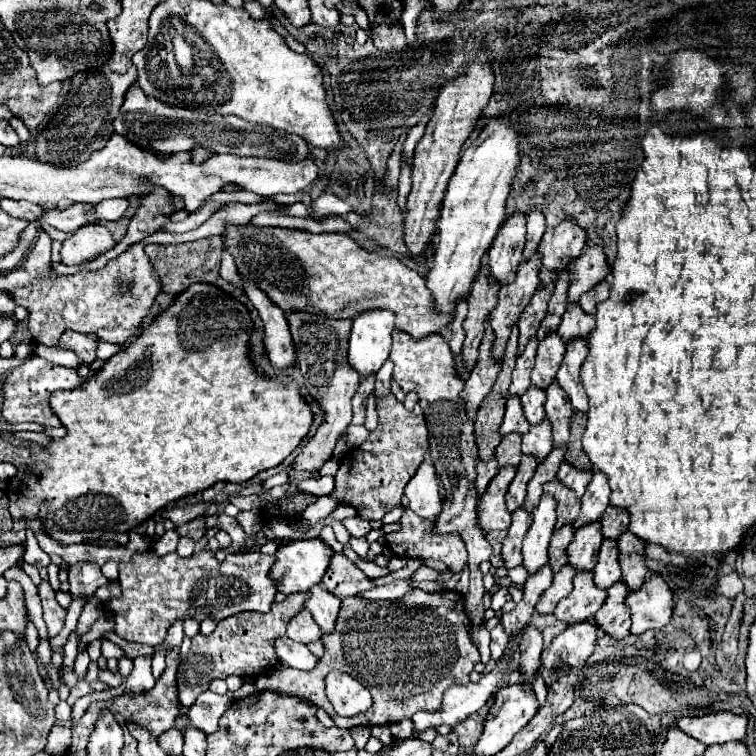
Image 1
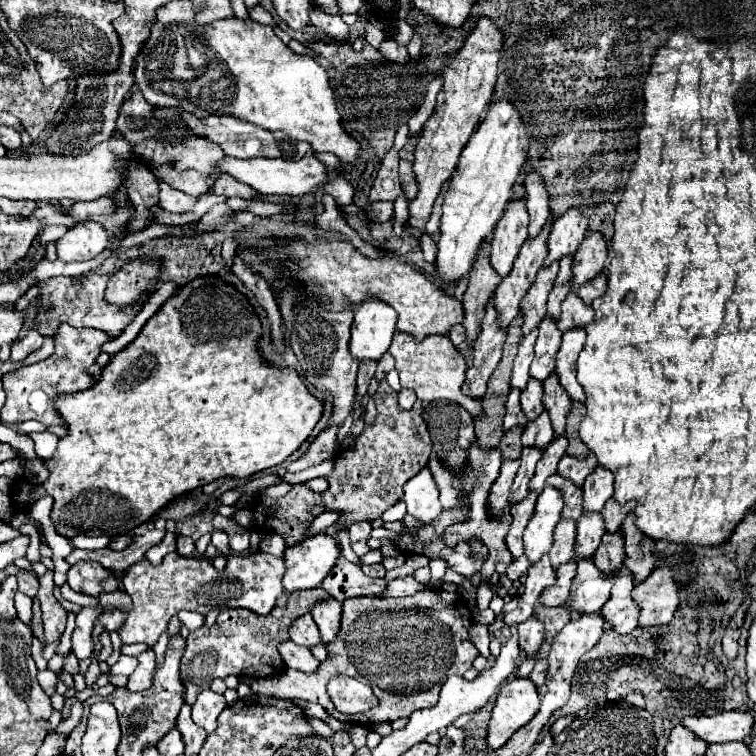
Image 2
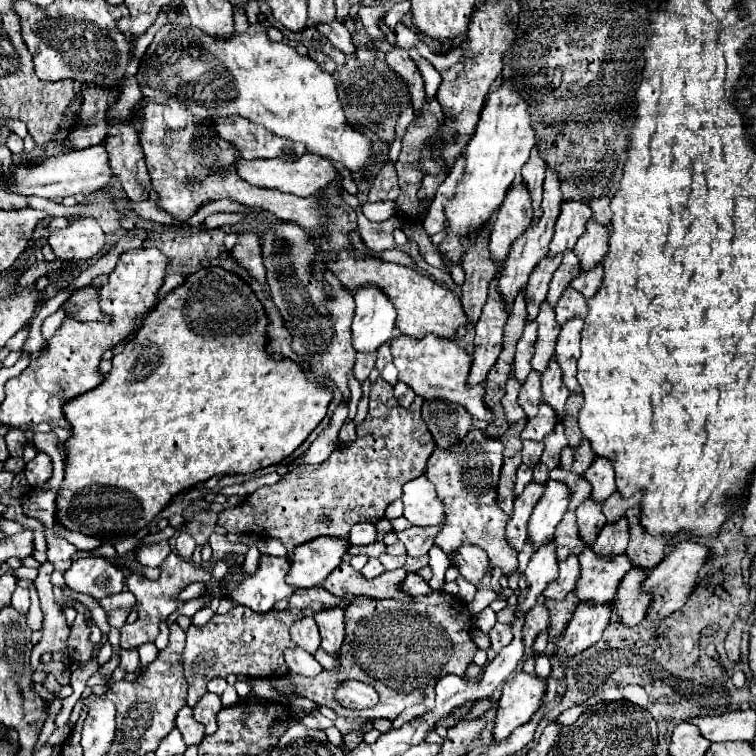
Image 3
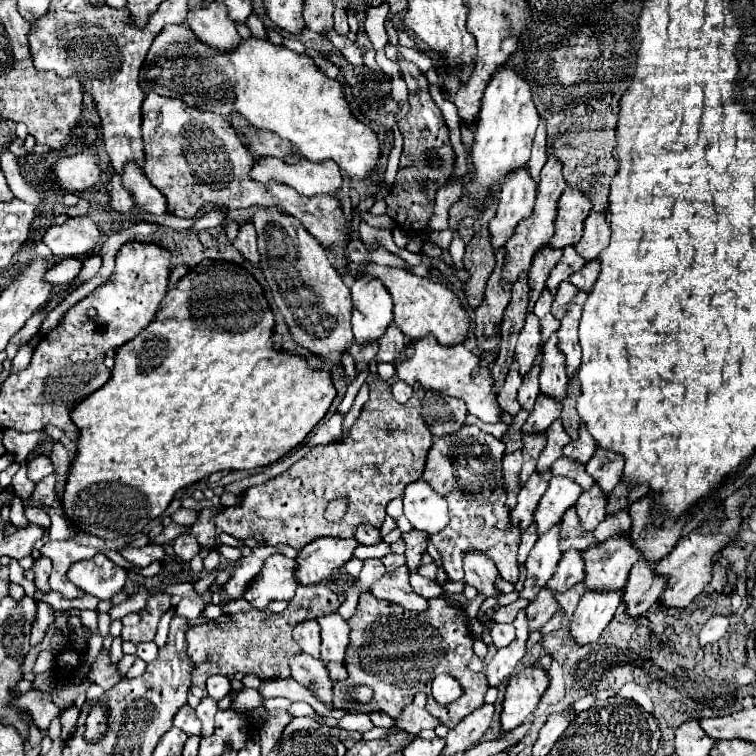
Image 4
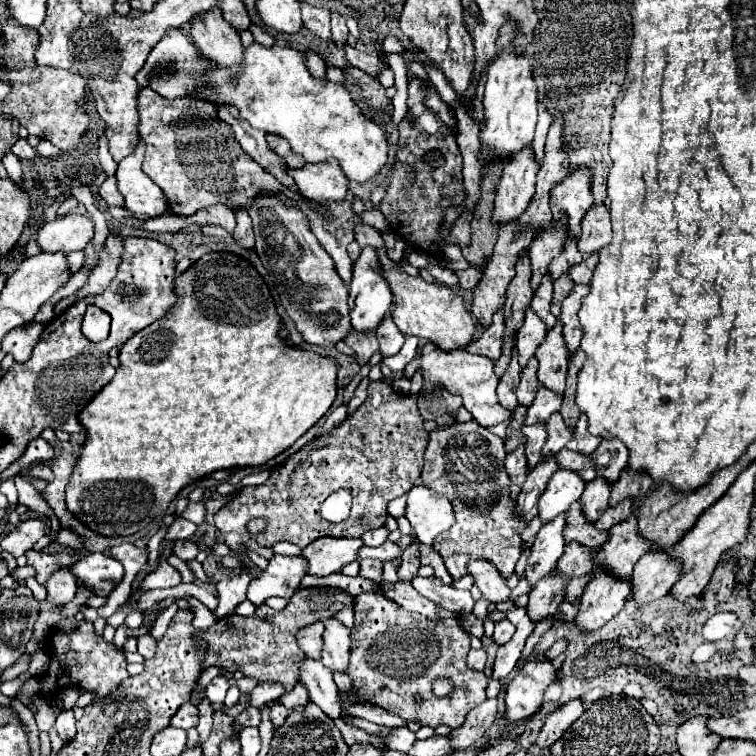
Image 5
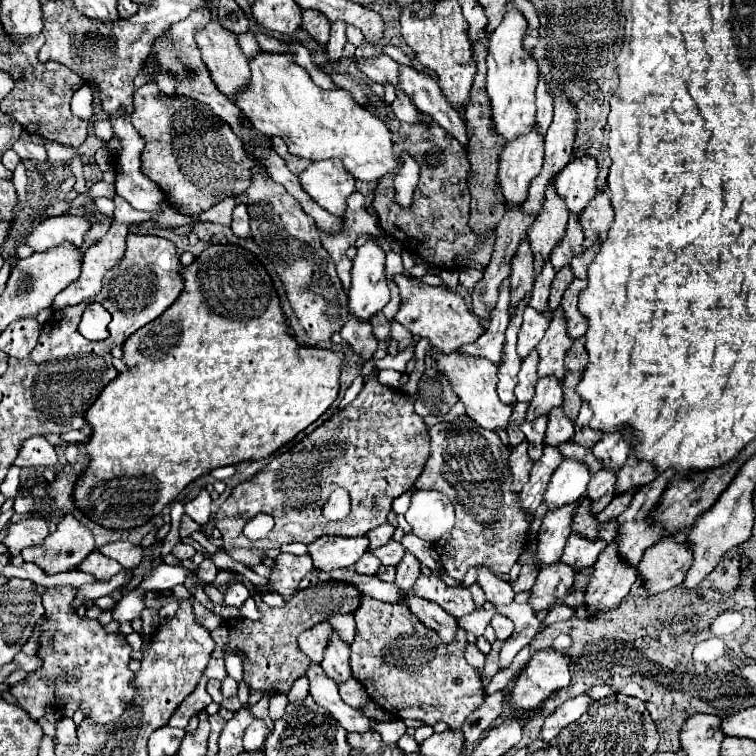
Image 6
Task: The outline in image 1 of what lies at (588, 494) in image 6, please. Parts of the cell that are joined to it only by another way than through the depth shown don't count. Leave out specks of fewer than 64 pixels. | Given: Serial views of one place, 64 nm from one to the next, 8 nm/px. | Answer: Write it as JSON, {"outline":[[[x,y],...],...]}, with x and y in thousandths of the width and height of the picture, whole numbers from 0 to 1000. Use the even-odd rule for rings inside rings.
{"outline":[[[783,690],[762,701],[759,714],[749,725],[754,749],[762,754],[786,754],[794,720],[796,720],[794,690]]]}

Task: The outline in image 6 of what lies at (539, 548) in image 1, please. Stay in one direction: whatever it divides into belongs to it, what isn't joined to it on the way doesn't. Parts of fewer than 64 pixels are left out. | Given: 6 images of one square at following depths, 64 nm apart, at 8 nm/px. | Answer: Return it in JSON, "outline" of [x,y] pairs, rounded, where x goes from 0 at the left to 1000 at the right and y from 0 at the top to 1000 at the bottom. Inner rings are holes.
{"outline":[[[746,608],[730,627],[730,635],[720,651],[720,667],[725,669],[725,675],[757,667],[772,656],[778,638],[780,624],[775,614],[765,608]]]}

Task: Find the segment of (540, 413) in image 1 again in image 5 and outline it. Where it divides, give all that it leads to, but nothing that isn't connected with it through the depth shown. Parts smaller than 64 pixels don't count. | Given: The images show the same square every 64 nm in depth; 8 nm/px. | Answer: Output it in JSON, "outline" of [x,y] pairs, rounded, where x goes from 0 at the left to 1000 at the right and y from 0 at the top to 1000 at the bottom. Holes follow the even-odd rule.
{"outline":[[[704,474],[704,476],[698,479],[698,484],[690,489],[690,503],[688,503],[688,511],[685,511],[685,516],[683,516],[685,532],[688,532],[690,537],[696,537],[696,540],[704,534],[704,529],[706,529],[706,524],[709,524],[709,519],[712,519],[712,511],[714,511],[714,505],[712,505],[712,500],[709,500],[709,489],[712,489],[712,476]]]}

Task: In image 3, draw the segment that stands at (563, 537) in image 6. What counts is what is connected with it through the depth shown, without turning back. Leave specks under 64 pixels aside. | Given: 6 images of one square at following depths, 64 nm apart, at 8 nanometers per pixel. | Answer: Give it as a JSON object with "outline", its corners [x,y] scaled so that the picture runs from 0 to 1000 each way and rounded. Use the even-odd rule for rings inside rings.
{"outline":[[[733,717],[714,722],[714,728],[704,733],[693,759],[696,759],[693,767],[696,778],[685,788],[683,817],[696,815],[696,810],[701,810],[701,804],[709,799],[717,780],[738,765],[738,741],[733,735]]]}

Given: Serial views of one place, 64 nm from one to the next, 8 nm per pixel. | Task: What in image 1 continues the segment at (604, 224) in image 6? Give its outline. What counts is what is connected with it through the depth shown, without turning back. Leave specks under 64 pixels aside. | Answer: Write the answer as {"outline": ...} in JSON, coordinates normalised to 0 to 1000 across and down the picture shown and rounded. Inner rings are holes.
{"outline":[[[775,325],[770,339],[759,344],[754,352],[754,381],[751,381],[751,399],[765,402],[767,392],[794,376],[804,362],[802,336],[791,325]]]}

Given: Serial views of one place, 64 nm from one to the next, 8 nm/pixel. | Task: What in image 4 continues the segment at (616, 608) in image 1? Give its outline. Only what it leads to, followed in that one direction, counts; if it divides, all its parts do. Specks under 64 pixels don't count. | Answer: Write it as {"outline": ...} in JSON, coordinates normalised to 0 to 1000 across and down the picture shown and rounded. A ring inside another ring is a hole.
{"outline":[[[844,741],[823,786],[823,807],[836,817],[847,817],[868,802],[876,778],[881,778],[881,767],[865,759],[865,746]]]}

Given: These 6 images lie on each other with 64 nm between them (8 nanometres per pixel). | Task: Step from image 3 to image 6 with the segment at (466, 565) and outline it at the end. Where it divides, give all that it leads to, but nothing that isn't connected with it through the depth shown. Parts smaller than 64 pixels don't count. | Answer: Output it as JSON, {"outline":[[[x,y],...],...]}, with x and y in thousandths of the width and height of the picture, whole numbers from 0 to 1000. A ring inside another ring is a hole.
{"outline":[[[635,749],[632,751],[632,772],[643,786],[643,794],[651,799],[677,799],[680,796],[680,783],[672,770],[659,765],[648,751]]]}

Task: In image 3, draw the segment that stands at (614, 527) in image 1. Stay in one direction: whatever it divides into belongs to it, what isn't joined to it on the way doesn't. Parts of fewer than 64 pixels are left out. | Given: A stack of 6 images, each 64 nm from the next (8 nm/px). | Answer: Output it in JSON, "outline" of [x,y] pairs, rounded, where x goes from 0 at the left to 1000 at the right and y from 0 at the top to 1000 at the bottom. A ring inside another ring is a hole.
{"outline":[[[812,651],[812,653],[799,664],[799,669],[796,669],[796,677],[799,677],[804,693],[817,690],[817,685],[823,685],[831,672],[844,669],[844,667],[847,667],[847,659],[849,659],[849,653],[839,653],[839,656],[833,656],[833,659],[823,659],[817,651]]]}

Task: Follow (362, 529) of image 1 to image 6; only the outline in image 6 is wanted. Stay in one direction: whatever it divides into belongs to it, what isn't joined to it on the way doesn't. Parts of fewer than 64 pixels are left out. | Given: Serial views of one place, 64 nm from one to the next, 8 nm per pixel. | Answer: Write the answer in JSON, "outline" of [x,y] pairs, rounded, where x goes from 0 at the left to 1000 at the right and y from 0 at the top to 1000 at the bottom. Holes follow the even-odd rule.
{"outline":[[[508,693],[508,696],[500,696],[500,698],[489,701],[489,704],[484,706],[484,712],[489,714],[487,725],[489,725],[489,728],[497,728],[497,725],[508,722],[511,717],[516,717],[519,706],[521,706],[521,698],[519,698],[516,693]]]}

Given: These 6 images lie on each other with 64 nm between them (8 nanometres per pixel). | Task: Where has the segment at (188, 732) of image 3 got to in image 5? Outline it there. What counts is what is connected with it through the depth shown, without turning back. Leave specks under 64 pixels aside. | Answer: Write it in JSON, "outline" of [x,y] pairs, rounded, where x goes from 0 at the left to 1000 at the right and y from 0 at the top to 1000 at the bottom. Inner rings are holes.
{"outline":[[[254,929],[241,931],[228,950],[228,960],[233,960],[233,963],[249,966],[249,963],[257,963],[259,958],[262,958],[262,937]]]}

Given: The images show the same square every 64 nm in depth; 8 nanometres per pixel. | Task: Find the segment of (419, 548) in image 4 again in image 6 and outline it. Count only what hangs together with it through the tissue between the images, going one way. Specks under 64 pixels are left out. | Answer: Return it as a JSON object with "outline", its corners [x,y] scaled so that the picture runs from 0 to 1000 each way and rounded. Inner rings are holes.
{"outline":[[[537,730],[532,743],[524,749],[524,775],[529,780],[542,780],[556,762],[556,743],[545,730]]]}

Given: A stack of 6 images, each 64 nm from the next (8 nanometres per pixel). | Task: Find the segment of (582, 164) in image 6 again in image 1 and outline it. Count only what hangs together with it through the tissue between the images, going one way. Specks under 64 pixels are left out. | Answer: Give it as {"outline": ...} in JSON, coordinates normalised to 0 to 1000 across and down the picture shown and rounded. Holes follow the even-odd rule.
{"outline":[[[746,291],[735,302],[722,304],[712,328],[720,352],[714,354],[714,376],[722,378],[728,373],[735,373],[738,362],[770,336],[772,325],[775,307],[759,291]]]}

